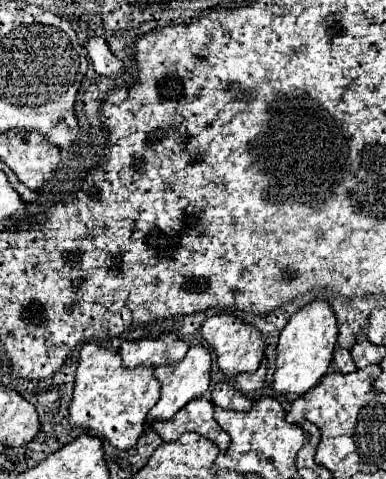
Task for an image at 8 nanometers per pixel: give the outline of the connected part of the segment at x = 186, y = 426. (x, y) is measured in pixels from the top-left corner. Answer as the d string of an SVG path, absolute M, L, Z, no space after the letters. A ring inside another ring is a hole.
M208 399L190 401L184 409L180 409L180 413L176 413L176 417L168 421L156 421L152 429L164 441L176 441L182 433L196 431L202 437L214 441L220 451L230 445L228 433L214 419L214 403Z

